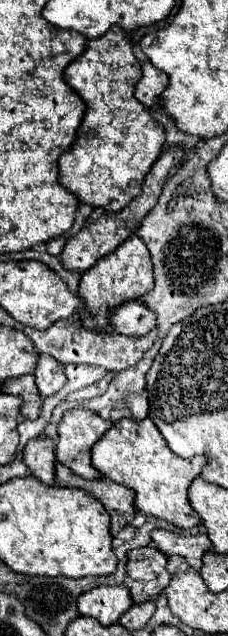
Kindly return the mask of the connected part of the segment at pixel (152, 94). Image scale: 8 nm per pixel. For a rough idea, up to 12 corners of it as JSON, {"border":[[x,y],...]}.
{"border":[[150,61],[142,65],[142,81],[134,97],[152,107],[168,85],[168,75]]}

